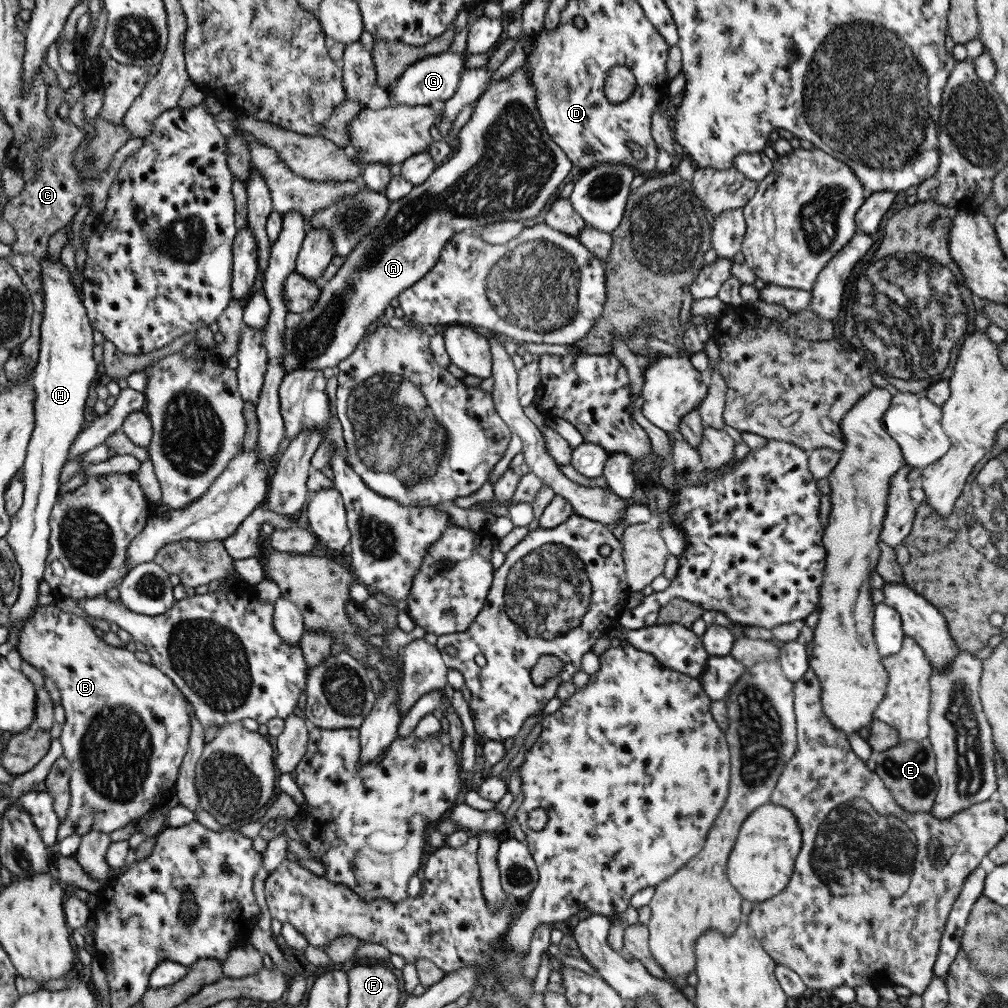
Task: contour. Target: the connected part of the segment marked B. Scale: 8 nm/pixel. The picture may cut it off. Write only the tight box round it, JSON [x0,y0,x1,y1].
[16,603,192,842]

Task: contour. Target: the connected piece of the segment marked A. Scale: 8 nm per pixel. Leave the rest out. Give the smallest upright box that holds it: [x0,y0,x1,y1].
[282,60,574,373]

